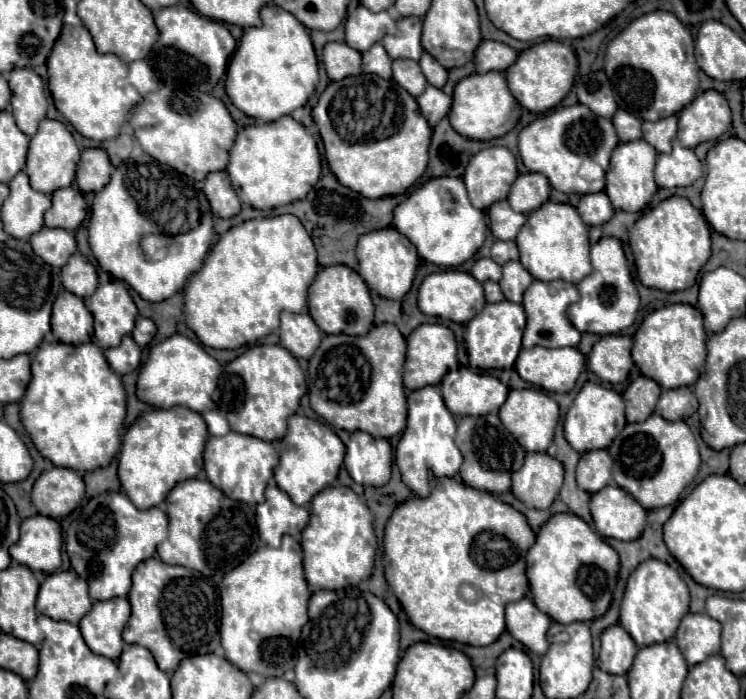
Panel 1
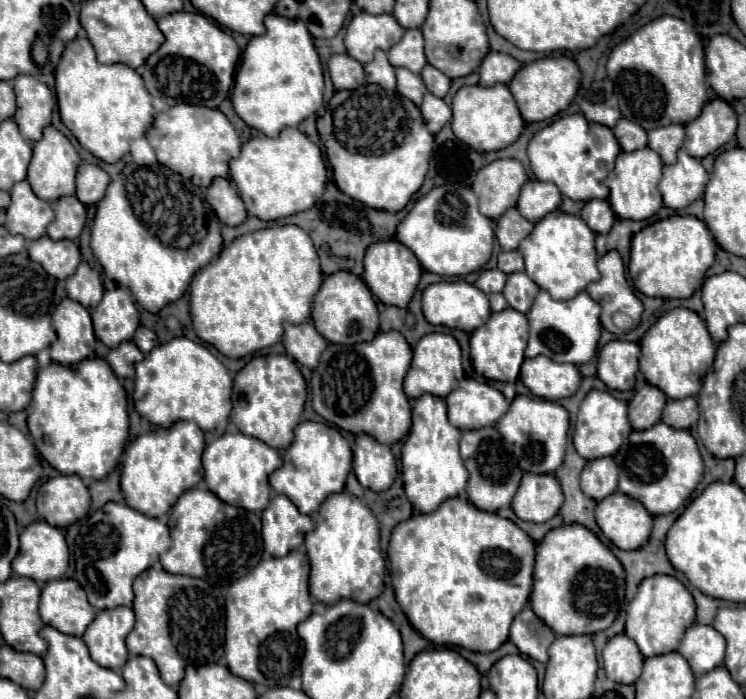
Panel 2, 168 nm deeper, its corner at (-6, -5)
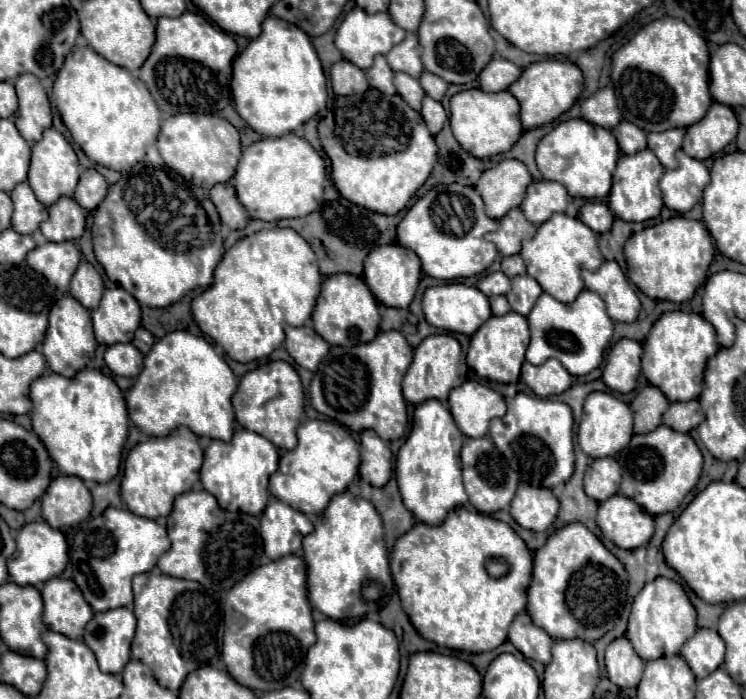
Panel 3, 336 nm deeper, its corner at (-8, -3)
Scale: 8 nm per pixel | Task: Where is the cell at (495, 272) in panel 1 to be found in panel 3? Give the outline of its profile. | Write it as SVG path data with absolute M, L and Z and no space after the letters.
M502 271L490 273L490 275L486 275L486 277L482 277L482 279L478 281L478 289L480 289L486 297L506 295L506 293L508 293L508 287L510 287L510 279L508 279Z

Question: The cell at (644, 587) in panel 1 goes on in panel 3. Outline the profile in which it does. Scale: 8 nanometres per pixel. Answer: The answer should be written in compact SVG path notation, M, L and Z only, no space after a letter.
M658 577L652 583L646 583L644 589L634 597L626 637L630 639L634 651L642 659L650 661L660 659L664 655L678 655L682 645L694 635L694 631L696 631L696 609L688 601L680 583L666 577Z

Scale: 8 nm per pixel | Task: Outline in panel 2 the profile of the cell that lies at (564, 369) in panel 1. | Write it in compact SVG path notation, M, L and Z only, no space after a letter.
M546 355L524 359L520 379L534 395L550 401L572 397L582 383L582 375L576 365L556 363Z

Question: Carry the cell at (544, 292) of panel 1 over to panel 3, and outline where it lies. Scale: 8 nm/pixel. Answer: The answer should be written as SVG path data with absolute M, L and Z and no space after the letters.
M584 289L574 303L560 303L552 295L542 293L528 315L528 325L532 339L526 351L526 361L532 365L540 365L546 359L554 357L574 377L588 375L602 365L604 349L608 347L614 333L614 321L608 317L604 301L588 289Z

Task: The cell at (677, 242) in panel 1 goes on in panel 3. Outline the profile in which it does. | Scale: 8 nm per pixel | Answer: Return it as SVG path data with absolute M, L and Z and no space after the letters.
M678 215L634 233L624 245L624 257L628 263L628 279L644 295L654 301L684 303L690 301L698 285L706 281L708 267L714 259L714 243L700 221Z

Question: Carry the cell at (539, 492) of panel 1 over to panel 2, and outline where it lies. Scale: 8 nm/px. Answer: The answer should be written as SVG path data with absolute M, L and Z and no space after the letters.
M524 473L522 485L514 495L512 509L524 521L544 523L562 507L564 495L560 481L552 473Z

